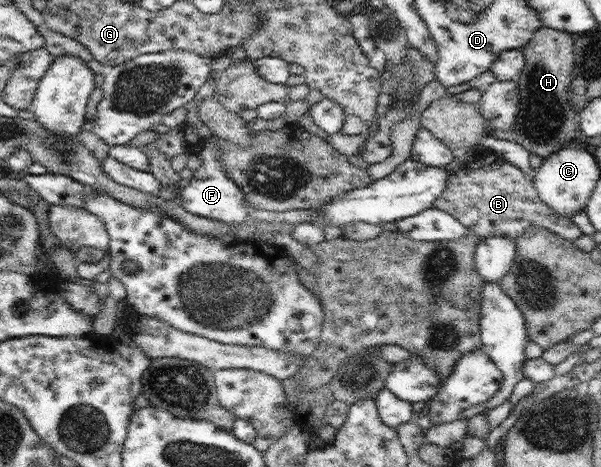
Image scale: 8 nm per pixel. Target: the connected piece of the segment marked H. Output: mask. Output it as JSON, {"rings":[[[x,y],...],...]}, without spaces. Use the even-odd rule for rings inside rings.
{"rings":[[[542,27],[520,48],[525,57],[525,66],[516,79],[520,103],[512,128],[515,134],[513,140],[531,155],[540,156],[543,160],[562,148],[576,145],[572,142],[576,142],[576,136],[581,134],[578,114],[574,111],[569,96],[575,68],[574,42],[570,36],[572,34],[562,30]]]}

